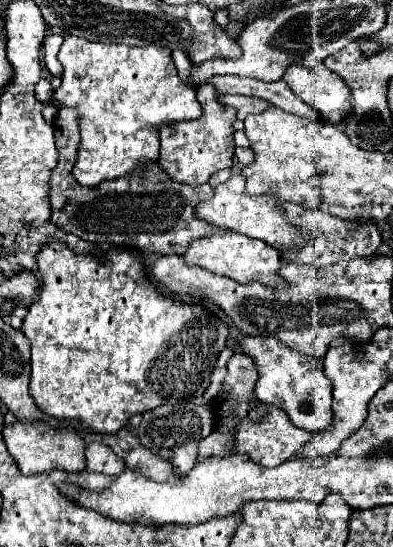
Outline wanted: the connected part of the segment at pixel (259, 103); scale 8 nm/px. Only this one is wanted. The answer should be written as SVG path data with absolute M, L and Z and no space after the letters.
M220 96L220 102L224 106L236 108L238 110L238 120L244 120L248 114L264 112L264 108L272 106L268 100L254 98L254 96Z

